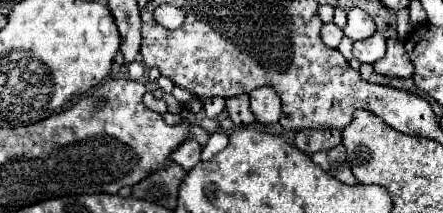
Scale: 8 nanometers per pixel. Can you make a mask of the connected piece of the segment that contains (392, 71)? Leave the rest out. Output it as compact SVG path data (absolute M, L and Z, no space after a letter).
M399 38L387 40L387 54L377 64L373 64L373 72L391 78L413 78L415 74L413 62L409 60L403 42Z

